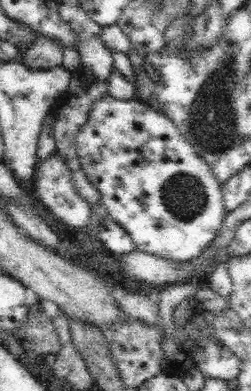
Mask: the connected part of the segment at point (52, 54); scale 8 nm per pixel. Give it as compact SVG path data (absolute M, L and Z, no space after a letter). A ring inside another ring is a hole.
M38 34L37 39L26 49L22 62L35 71L53 69L61 65L64 48L56 39Z

